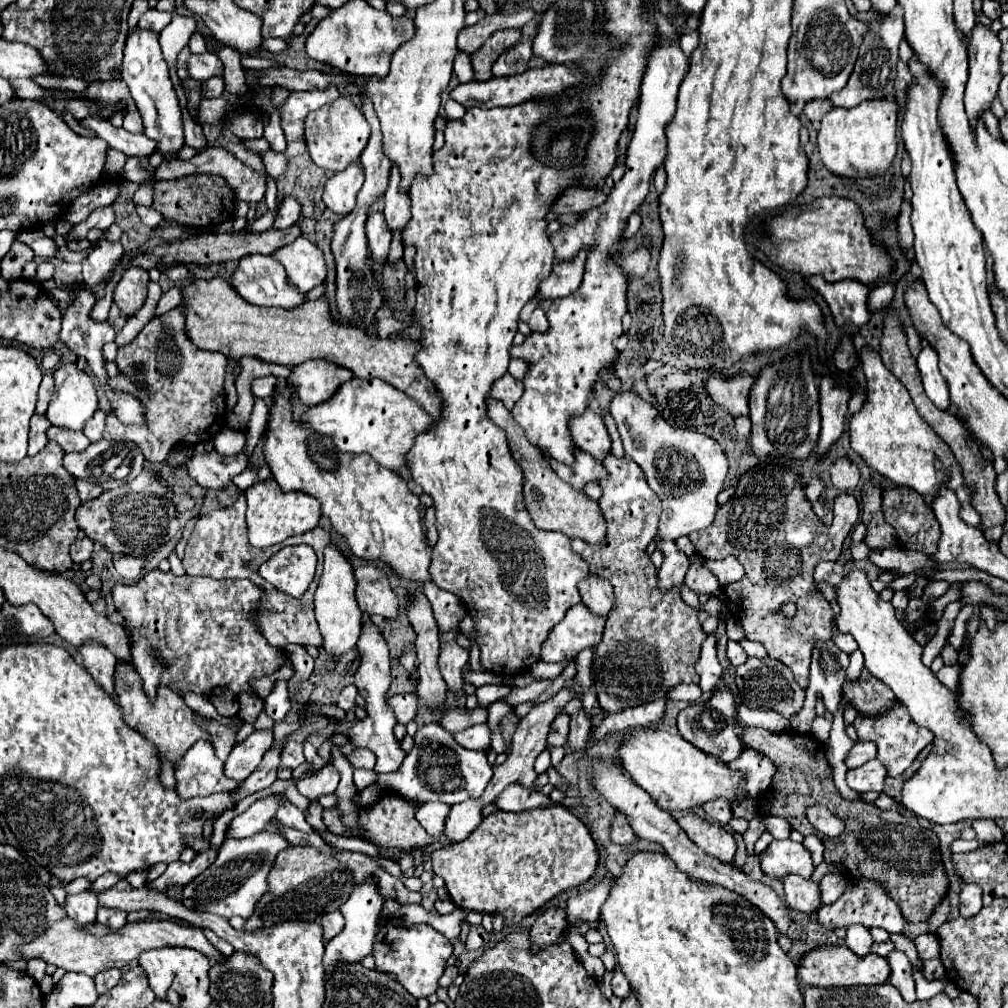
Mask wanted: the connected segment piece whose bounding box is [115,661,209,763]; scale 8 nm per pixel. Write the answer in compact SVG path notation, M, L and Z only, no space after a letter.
M117 661L115 667L115 691L117 691L117 703L123 709L123 717L127 721L127 725L135 727L141 735L145 735L149 741L153 741L159 757L167 757L171 759L171 763L175 763L181 755L185 755L185 751L199 739L207 739L205 733L201 733L201 729L197 729L197 725L193 725L193 711L185 705L185 701L171 691L167 685L159 685L157 687L157 697L155 701L149 701L145 691L143 691L143 681L141 675L137 673L137 669L133 667L131 661Z

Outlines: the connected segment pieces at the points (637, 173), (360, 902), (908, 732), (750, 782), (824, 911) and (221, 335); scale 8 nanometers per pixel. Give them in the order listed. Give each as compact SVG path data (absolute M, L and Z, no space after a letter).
M651 13L651 21L659 25L659 45L651 51L649 55L649 65L645 71L645 79L641 85L641 103L639 103L639 117L637 117L637 125L631 137L631 143L627 147L627 171L623 175L623 179L615 185L615 189L611 191L607 203L603 203L601 207L595 207L587 213L581 215L581 221L577 221L575 225L565 225L561 231L551 235L551 243L555 247L555 257L557 259L571 259L575 257L575 253L583 247L589 249L589 257L587 257L587 265L585 265L585 277L581 287L571 295L571 297L563 297L563 299L555 299L549 309L547 309L547 319L551 329L547 333L533 333L525 339L523 345L515 345L511 349L511 357L521 357L523 361L529 363L529 371L523 379L525 385L525 393L521 395L521 399L515 403L513 407L513 417L515 421L525 429L529 441L533 445L537 445L541 451L549 453L551 457L555 457L561 463L573 463L573 439L569 437L569 427L567 421L573 415L581 415L583 409L589 405L589 395L591 389L595 385L595 381L599 379L599 371L609 367L613 363L613 359L617 357L617 349L613 347L613 339L619 337L623 333L623 325L621 319L627 313L627 279L621 273L621 267L617 263L617 243L619 243L619 235L627 225L627 217L643 203L647 191L649 191L649 179L655 173L655 169L663 163L665 155L667 155L667 137L665 137L665 127L673 121L675 117L675 101L677 101L677 93L679 93L679 85L685 79L685 73L689 69L689 59L683 55L679 41L673 37L673 27L669 25L669 21L661 15L661 13Z
M367 879L365 883L361 883L353 889L349 901L345 905L341 905L341 913L345 917L343 931L325 945L323 967L325 967L327 975L341 963L361 963L363 957L373 953L373 941L377 935L377 923L379 923L377 919L379 919L381 907L383 907L383 897L379 897L373 879Z
M895 701L895 705L891 709L879 713L879 715L857 713L853 725L855 725L855 731L861 741L873 741L879 747L877 759L885 765L885 769L891 777L901 775L915 761L919 751L925 749L925 745L929 745L933 741L933 733L929 733L927 729L921 729L921 727L913 725L913 721L909 721L909 713L907 713L905 705L901 705L899 701Z
M745 749L741 757L731 761L729 769L745 773L745 785L741 785L741 789L745 791L747 797L753 797L753 799L757 799L761 793L769 789L775 773L773 761L769 761L769 757L751 749Z
M851 881L847 891L833 905L821 905L821 909L817 911L817 923L823 925L825 929L865 925L881 927L889 933L901 933L905 919L901 917L901 909L897 909L897 903L889 899L889 895L875 881Z
M197 279L193 283L183 283L181 293L185 333L199 349L217 351L235 361L243 357L257 357L267 363L289 367L301 365L309 359L325 359L347 367L359 379L383 379L385 383L419 401L435 421L441 419L441 395L415 361L415 355L421 349L421 341L401 335L381 339L377 335L369 335L361 327L341 325L331 317L325 295L317 301L301 305L301 309L285 311L257 309L255 305L241 301L241 297L223 279Z

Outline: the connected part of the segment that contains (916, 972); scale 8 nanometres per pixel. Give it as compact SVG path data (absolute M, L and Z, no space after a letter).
M912 967L916 995L921 999L921 1001L931 999L931 997L935 997L937 993L941 993L941 991L943 991L943 987L945 987L945 983L947 983L945 979L929 981L923 977L921 971L917 967Z

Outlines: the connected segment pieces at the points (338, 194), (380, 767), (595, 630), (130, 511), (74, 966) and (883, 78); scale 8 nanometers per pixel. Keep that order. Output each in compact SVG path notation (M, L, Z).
M353 161L349 169L335 173L333 177L327 179L323 201L325 205L341 215L347 215L355 207L357 191L363 185L363 167L359 161Z
M363 615L363 633L359 637L359 653L361 653L361 665L355 673L355 685L359 689L359 695L365 699L365 717L357 721L345 735L349 737L353 747L365 747L377 755L375 771L387 771L391 773L401 765L401 759L405 759L403 749L399 747L399 741L393 735L393 727L397 723L389 703L387 703L387 691L391 685L391 669L389 669L389 649L385 645L385 639L379 631L379 627L369 619L369 615Z
M583 603L573 605L565 619L551 629L549 641L541 649L543 661L557 663L563 659L575 659L579 651L601 641L603 627L605 617L591 613Z
M143 469L131 483L125 483L121 489L103 491L101 497L83 503L77 509L79 527L95 543L101 543L109 553L147 557L149 553L161 549L167 543L169 521L177 517L175 503L169 497L169 491L161 485L155 471Z
M63 917L61 921L53 923L49 929L45 929L39 937L35 937L31 943L25 943L19 953L23 959L43 959L47 965L61 967L65 971L77 971L85 973L89 977L95 977L99 971L107 969L123 969L125 965L133 963L141 951L145 949L157 949L157 947L189 947L195 951L201 951L205 957L221 963L221 957L217 957L217 951L209 941L205 939L201 929L179 925L173 919L143 919L137 923L127 923L121 929L113 929L101 923L91 925L79 925L71 917Z
M897 5L891 13L879 15L879 19L875 21L865 21L865 25L867 33L863 35L863 43L859 47L859 57L853 67L853 73L847 85L829 97L835 107L855 107L865 99L895 95L899 43L903 41L903 9Z

